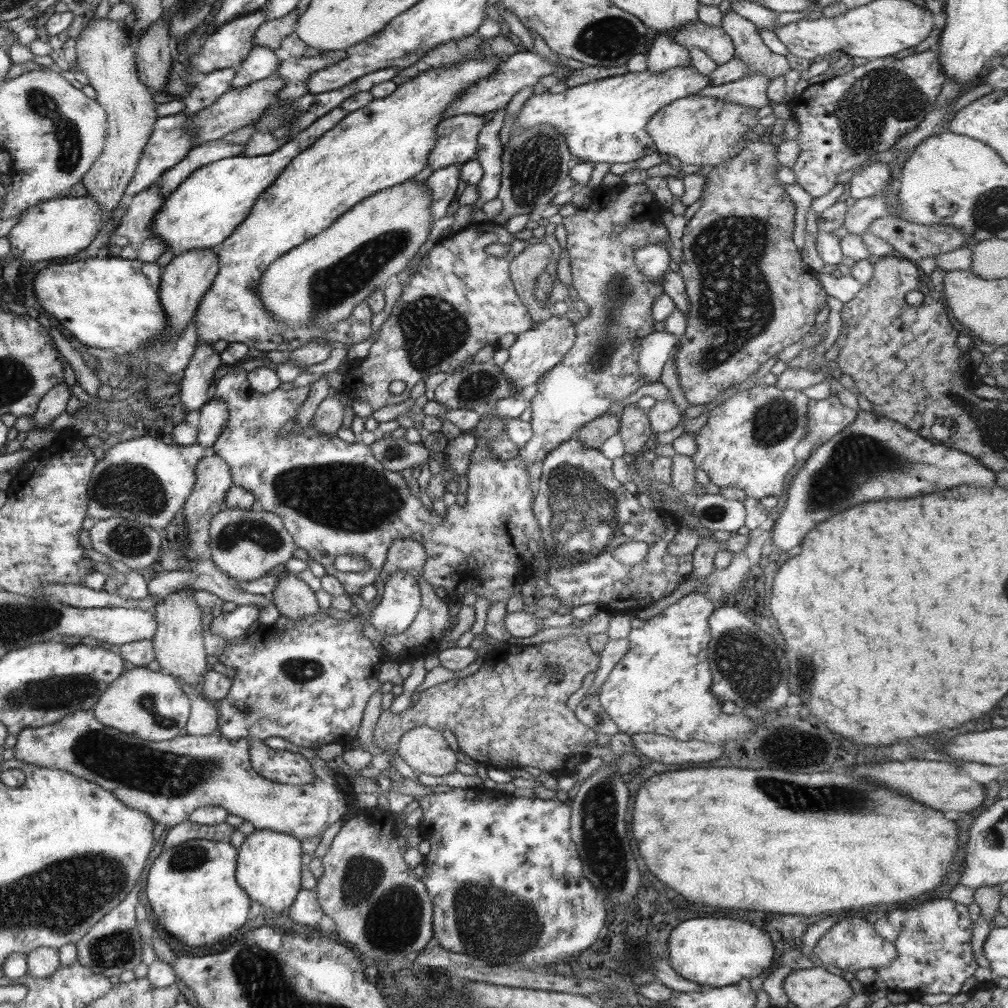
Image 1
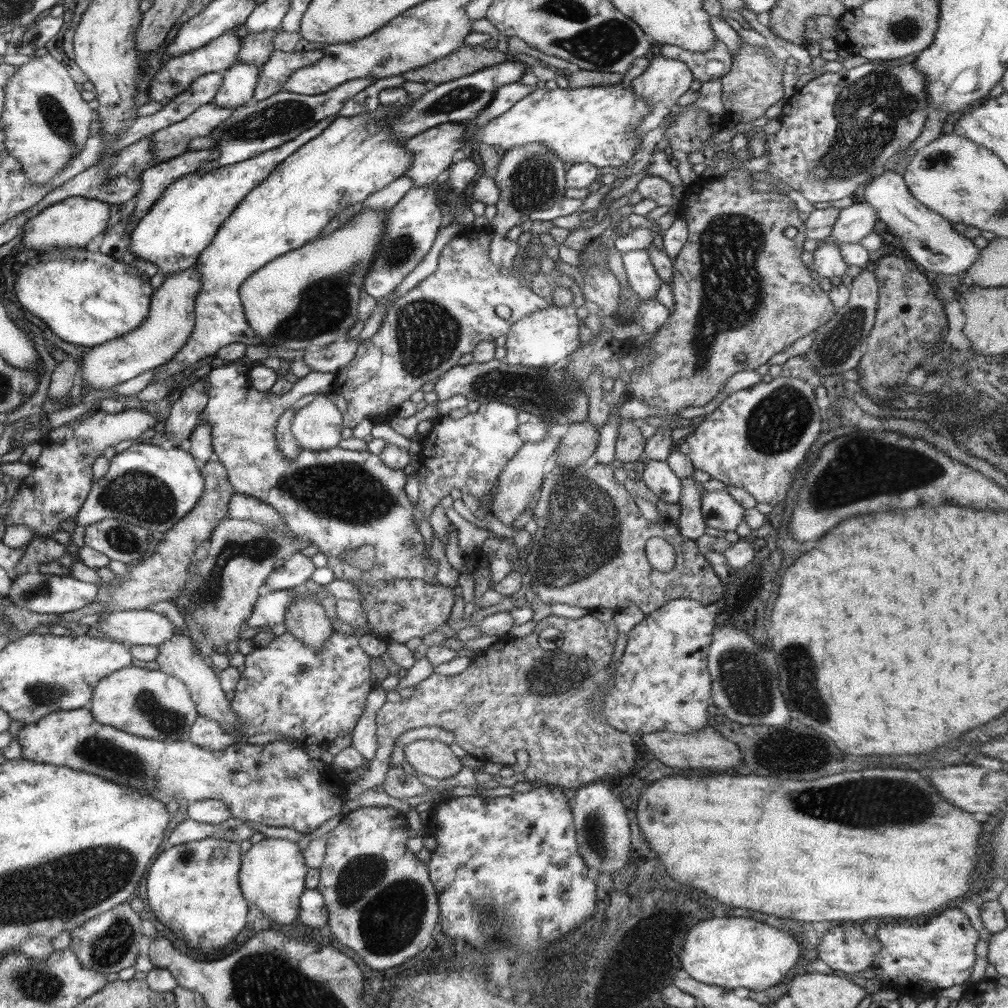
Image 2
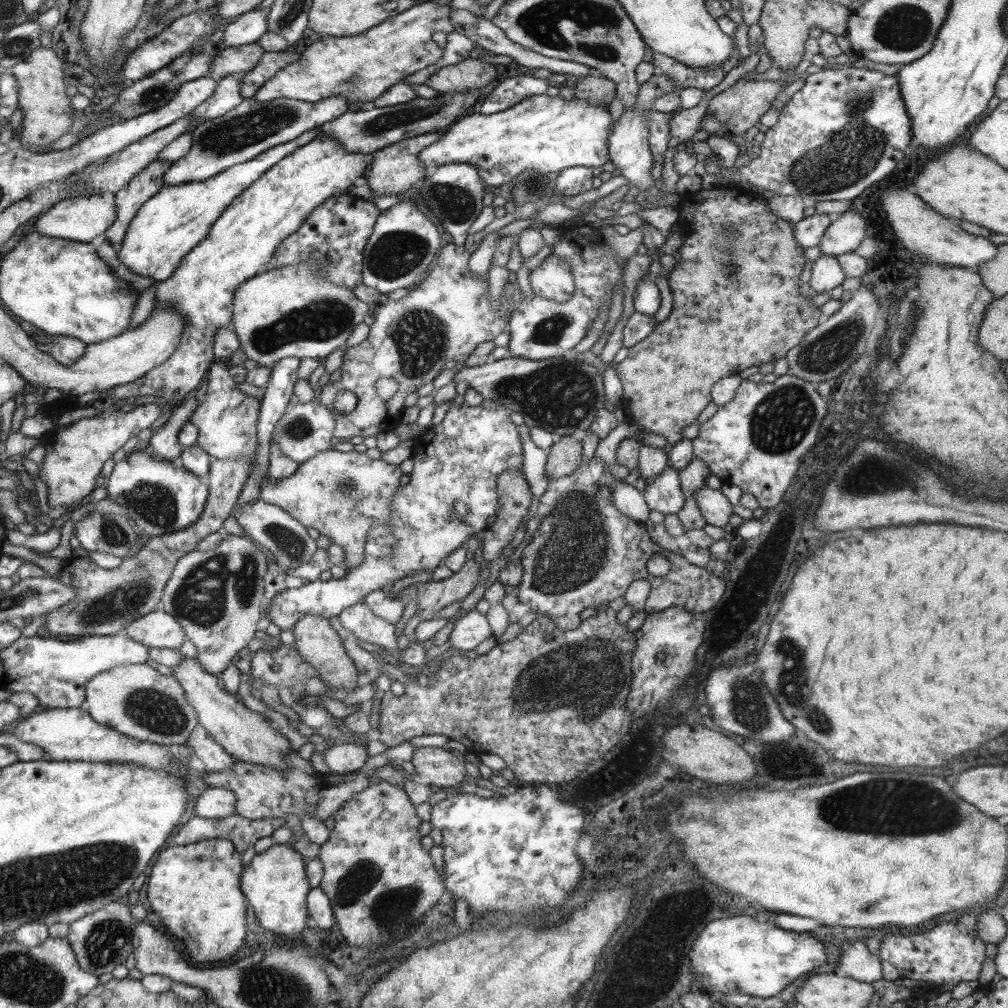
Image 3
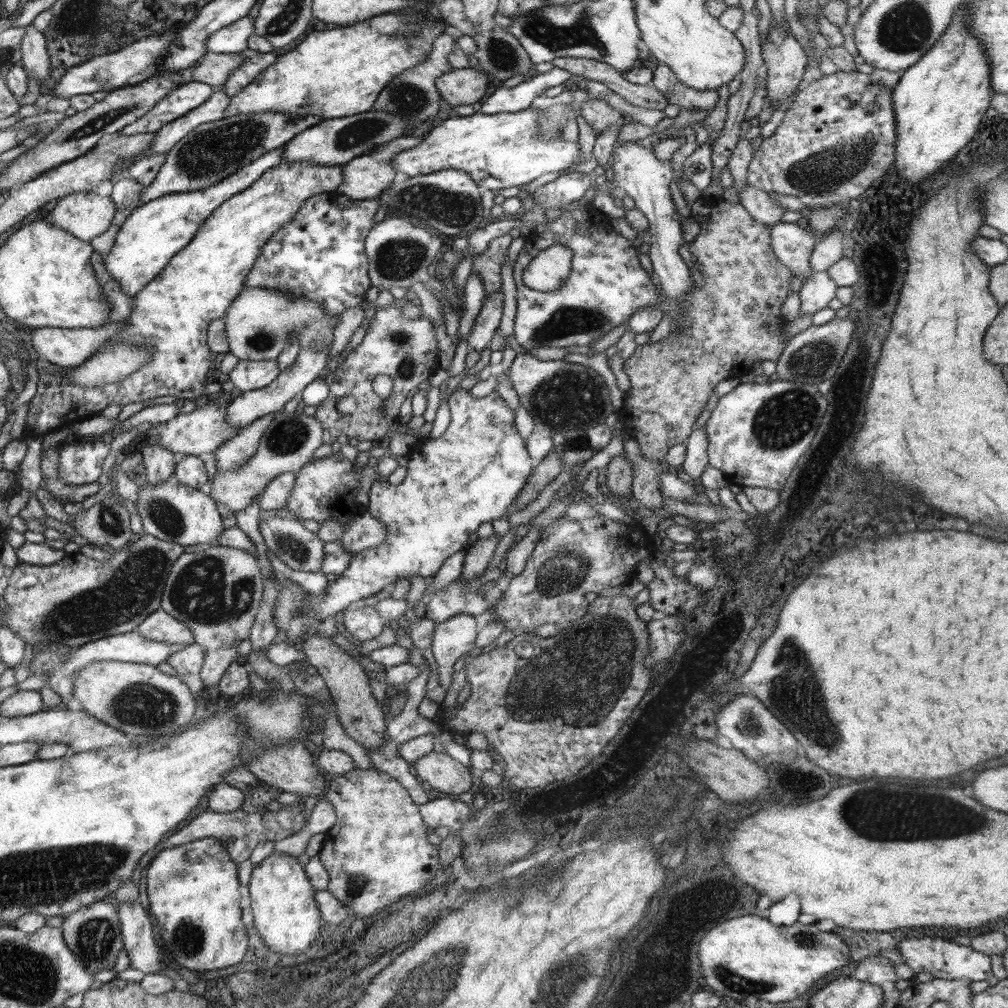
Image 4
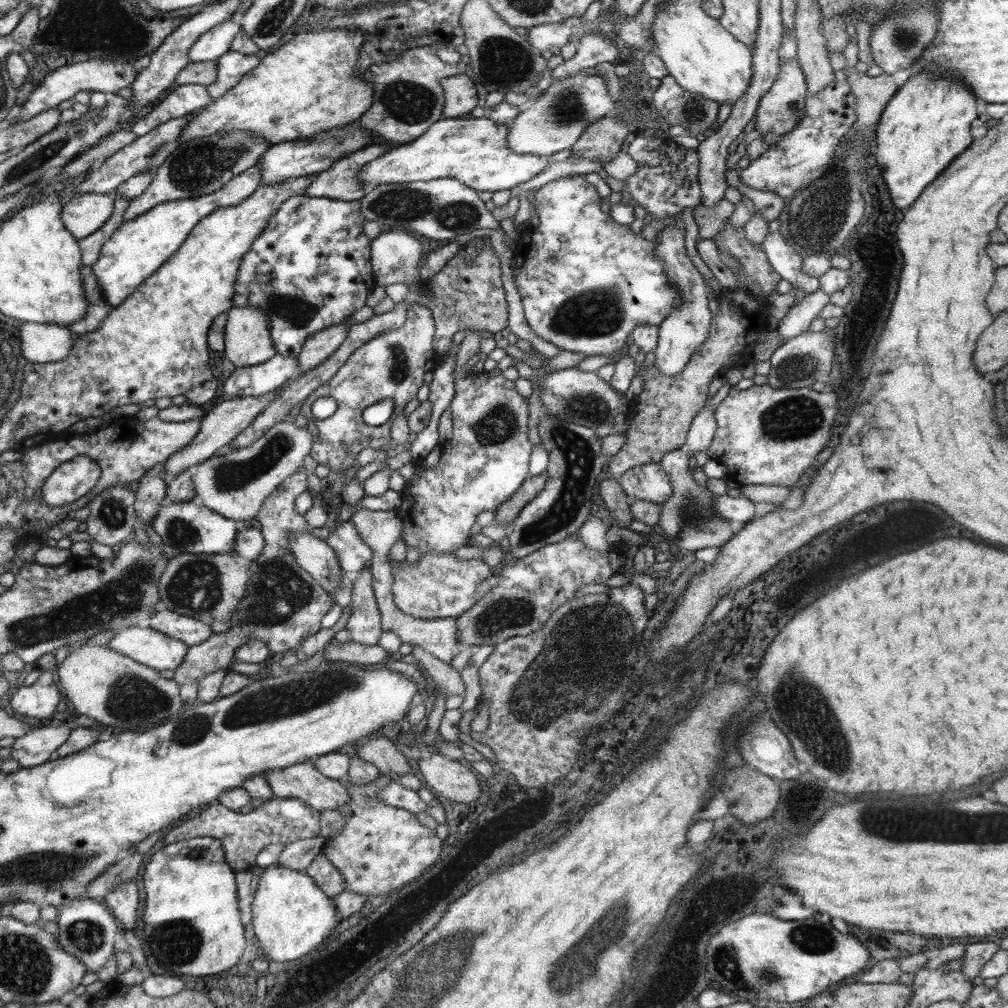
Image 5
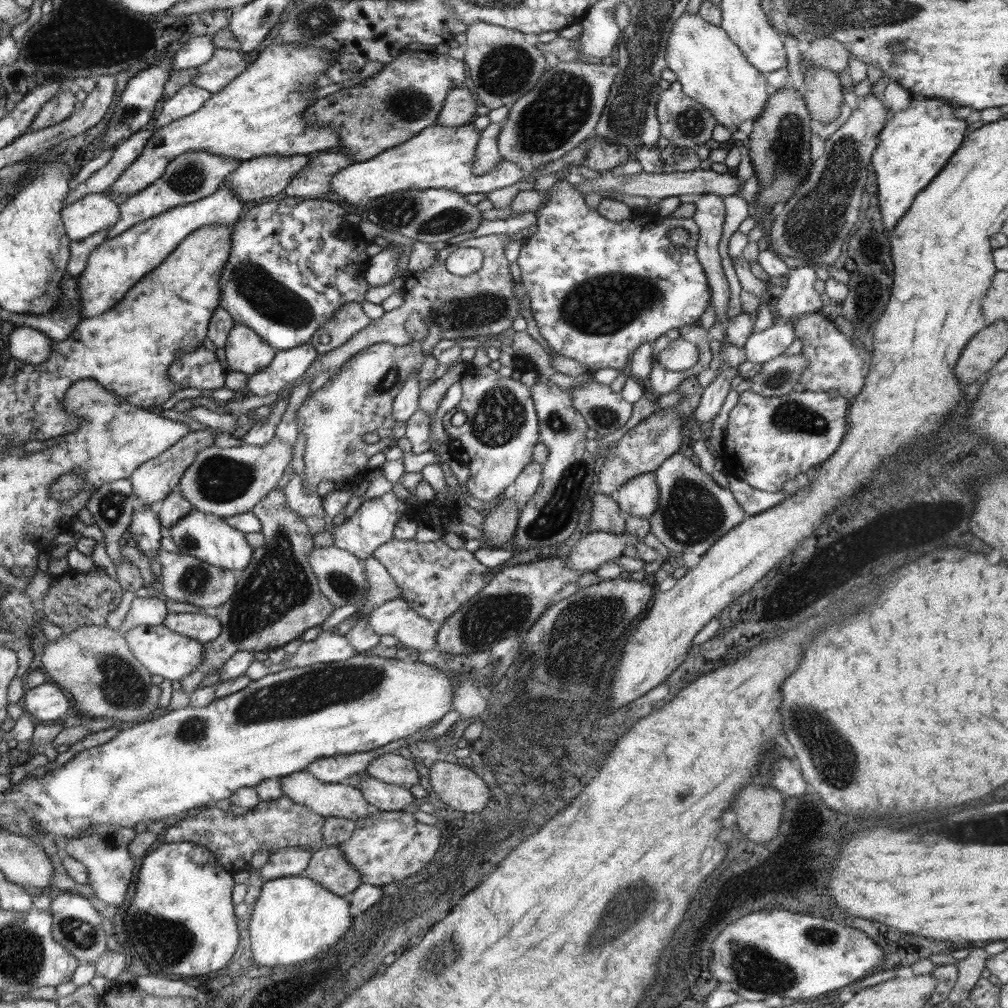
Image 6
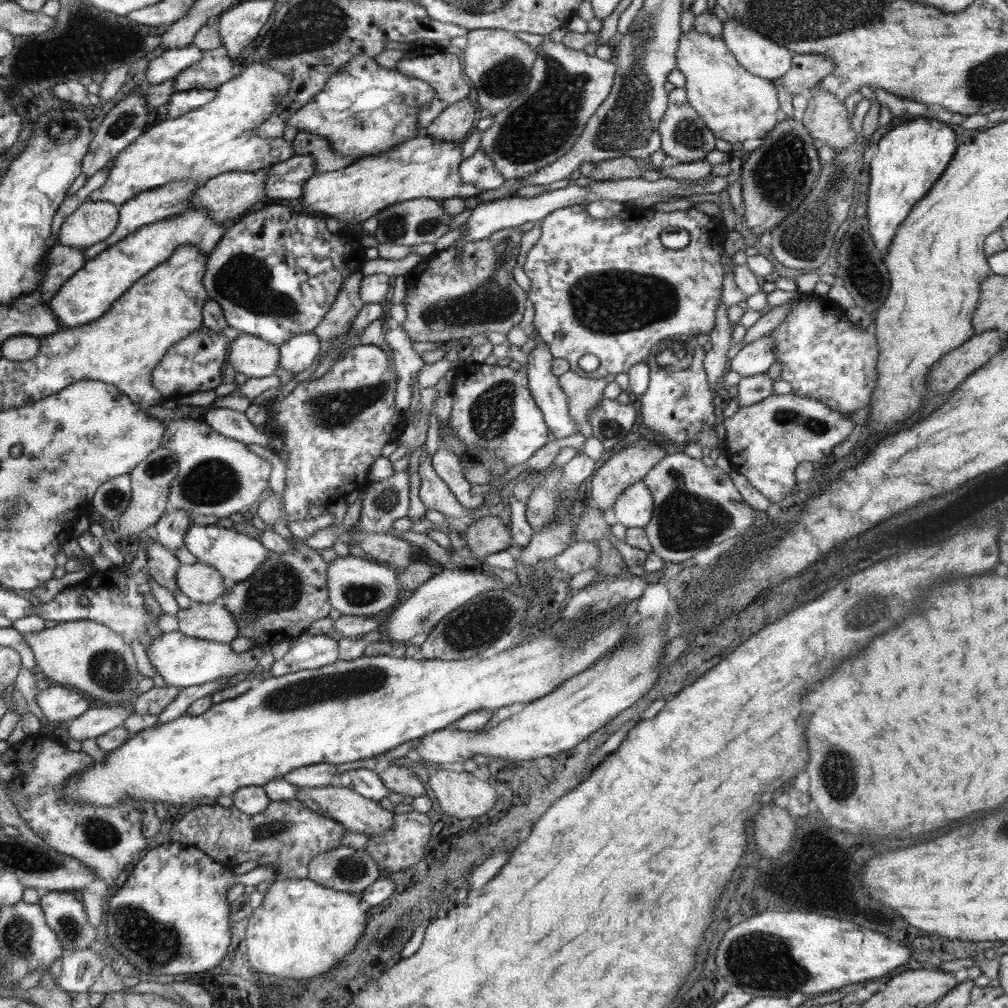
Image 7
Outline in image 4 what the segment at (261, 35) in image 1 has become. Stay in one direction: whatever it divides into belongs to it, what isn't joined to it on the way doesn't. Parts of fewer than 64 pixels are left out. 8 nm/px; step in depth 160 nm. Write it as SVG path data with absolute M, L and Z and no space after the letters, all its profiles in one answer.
M207 52L194 66L192 78L196 82L203 82L220 88L228 77L243 64L243 56L236 54L218 54Z

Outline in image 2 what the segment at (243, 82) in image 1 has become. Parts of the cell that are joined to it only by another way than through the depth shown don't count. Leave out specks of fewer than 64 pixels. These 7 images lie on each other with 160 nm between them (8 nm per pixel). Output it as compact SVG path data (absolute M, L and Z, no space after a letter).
M236 61L224 71L223 83L212 103L226 108L244 106L253 98L259 71L260 67L256 65Z

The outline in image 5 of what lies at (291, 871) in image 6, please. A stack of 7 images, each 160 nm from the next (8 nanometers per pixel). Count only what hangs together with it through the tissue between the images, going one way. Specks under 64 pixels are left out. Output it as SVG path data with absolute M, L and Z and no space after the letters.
M321 835L288 843L280 853L277 864L304 872L323 850L324 843L325 838Z

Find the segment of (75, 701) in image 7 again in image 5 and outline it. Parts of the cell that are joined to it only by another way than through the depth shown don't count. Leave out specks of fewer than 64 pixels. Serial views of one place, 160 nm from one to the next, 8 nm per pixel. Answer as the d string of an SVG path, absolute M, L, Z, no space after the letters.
M52 670L41 672L32 686L17 686L6 697L7 709L13 716L50 718L62 698L56 682L59 676Z

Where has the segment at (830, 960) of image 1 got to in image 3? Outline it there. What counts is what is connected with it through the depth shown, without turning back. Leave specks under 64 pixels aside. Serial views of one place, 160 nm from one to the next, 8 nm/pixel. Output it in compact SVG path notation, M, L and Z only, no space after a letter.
M858 939L843 944L838 969L858 982L871 984L883 978L881 960Z

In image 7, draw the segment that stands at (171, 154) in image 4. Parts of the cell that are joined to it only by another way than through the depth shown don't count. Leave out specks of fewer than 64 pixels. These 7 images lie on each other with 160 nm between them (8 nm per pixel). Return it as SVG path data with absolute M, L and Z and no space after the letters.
M180 180L180 182L170 182L162 188L156 190L148 190L141 193L138 197L132 198L131 201L120 207L119 210L119 225L115 229L115 233L111 235L108 239L104 239L102 242L98 242L94 246L84 250L84 260L92 260L96 258L104 250L110 249L112 246L116 245L118 242L122 241L124 238L132 235L136 230L144 226L150 226L156 222L164 221L169 217L174 215L181 215L190 207L190 199L192 195L196 192L196 189L200 187L202 182L194 182L194 180Z

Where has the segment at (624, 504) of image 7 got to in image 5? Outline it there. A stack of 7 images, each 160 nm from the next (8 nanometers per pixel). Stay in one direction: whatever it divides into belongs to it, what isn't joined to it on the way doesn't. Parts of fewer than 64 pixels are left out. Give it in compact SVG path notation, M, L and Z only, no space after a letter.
M659 463L634 466L624 471L619 481L630 500L644 499L662 505L673 493L670 477Z

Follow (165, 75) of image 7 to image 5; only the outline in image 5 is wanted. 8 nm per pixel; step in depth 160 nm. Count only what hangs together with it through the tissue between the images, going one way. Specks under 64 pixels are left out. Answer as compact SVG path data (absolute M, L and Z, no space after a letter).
M231 20L221 22L218 26L211 28L189 50L191 62L216 61L231 50L234 38L242 30L242 25Z

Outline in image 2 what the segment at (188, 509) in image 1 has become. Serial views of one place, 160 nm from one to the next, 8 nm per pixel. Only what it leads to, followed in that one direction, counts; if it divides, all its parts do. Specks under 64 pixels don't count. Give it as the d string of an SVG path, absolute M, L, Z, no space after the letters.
M218 459L212 462L206 462L202 465L203 478L206 480L206 488L199 498L198 504L194 509L189 510L188 514L179 520L178 524L167 530L164 535L164 541L158 543L156 554L152 554L146 560L138 564L128 565L126 581L118 587L99 586L97 602L108 604L102 611L92 616L87 616L81 621L91 628L100 619L103 619L108 613L120 612L123 610L144 610L149 604L159 601L175 599L184 589L187 582L187 569L195 560L194 551L198 546L210 541L210 536L214 532L219 522L229 516L231 496L235 493L231 485L230 476L227 470Z

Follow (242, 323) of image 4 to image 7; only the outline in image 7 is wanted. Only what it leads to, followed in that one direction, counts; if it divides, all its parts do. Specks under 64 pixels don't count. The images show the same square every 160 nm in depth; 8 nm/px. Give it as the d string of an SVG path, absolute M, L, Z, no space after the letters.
M240 333L228 351L230 371L248 378L272 376L278 370L279 358L279 346L247 333Z

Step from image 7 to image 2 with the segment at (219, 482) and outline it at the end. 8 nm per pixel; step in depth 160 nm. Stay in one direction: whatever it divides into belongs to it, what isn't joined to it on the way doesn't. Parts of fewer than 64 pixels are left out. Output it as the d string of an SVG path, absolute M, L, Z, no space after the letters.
M326 393L295 412L291 431L302 449L328 450L338 447L343 429L343 414Z

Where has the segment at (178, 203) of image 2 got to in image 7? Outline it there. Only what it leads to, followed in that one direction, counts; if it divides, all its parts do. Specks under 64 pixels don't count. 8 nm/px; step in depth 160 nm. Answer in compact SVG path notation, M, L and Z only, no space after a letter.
M204 208L187 210L176 218L168 218L136 230L96 258L88 260L83 269L74 273L48 301L60 321L60 331L70 330L104 317L107 310L122 297L131 286L156 266L163 265L180 246L196 246L209 256L224 238L226 226L214 222Z

